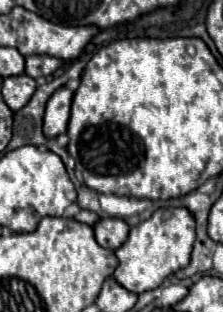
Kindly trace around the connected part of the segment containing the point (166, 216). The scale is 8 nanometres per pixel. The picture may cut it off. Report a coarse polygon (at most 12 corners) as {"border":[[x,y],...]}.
{"border":[[162,208],[114,250],[114,280],[158,288],[190,262],[194,218]]}

